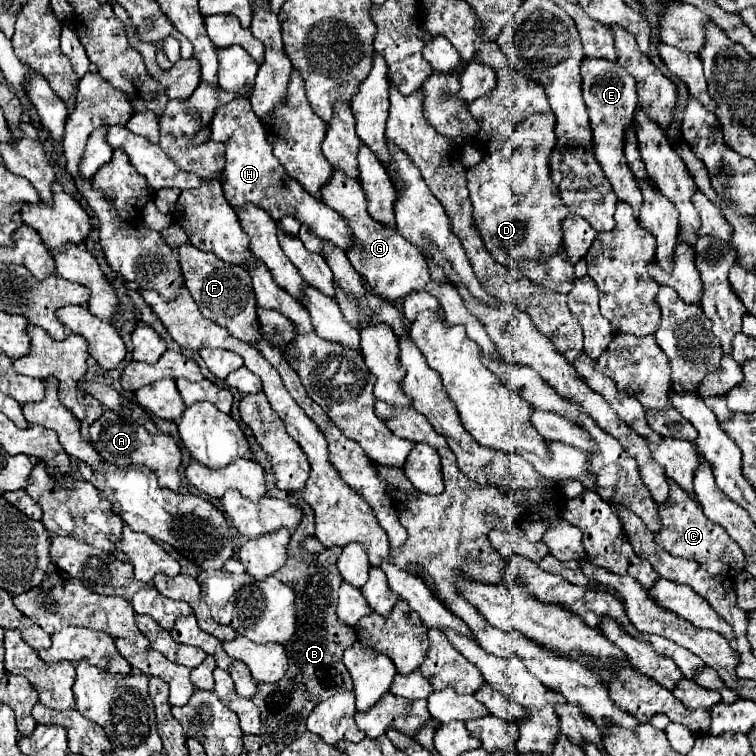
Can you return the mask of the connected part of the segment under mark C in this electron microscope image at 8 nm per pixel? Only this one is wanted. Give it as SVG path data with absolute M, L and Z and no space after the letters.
M668 479L668 485L670 485L670 497L666 503L658 505L662 527L654 535L656 545L664 547L674 557L694 559L706 571L712 571L712 575L736 575L744 571L744 555L740 547L728 537L728 533L720 525L708 521L706 515L702 513L700 503L694 501L678 483Z

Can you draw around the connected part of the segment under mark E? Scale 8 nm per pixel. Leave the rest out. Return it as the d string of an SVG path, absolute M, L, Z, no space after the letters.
M584 57L582 65L582 91L584 91L584 101L590 113L590 127L592 127L592 149L596 161L602 165L604 173L608 175L608 181L612 183L616 195L624 201L628 201L636 215L640 213L640 189L636 187L636 181L632 177L632 171L626 163L624 157L624 141L628 127L632 123L632 113L638 103L636 95L636 81L630 73L624 71L624 67L618 61L610 59L594 59L594 57Z

